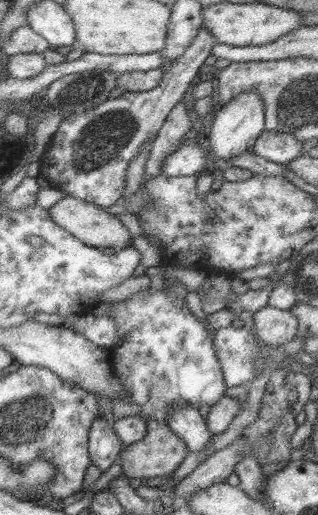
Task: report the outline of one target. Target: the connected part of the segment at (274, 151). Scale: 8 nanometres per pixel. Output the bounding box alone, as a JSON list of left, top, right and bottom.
[249,127,302,165]

